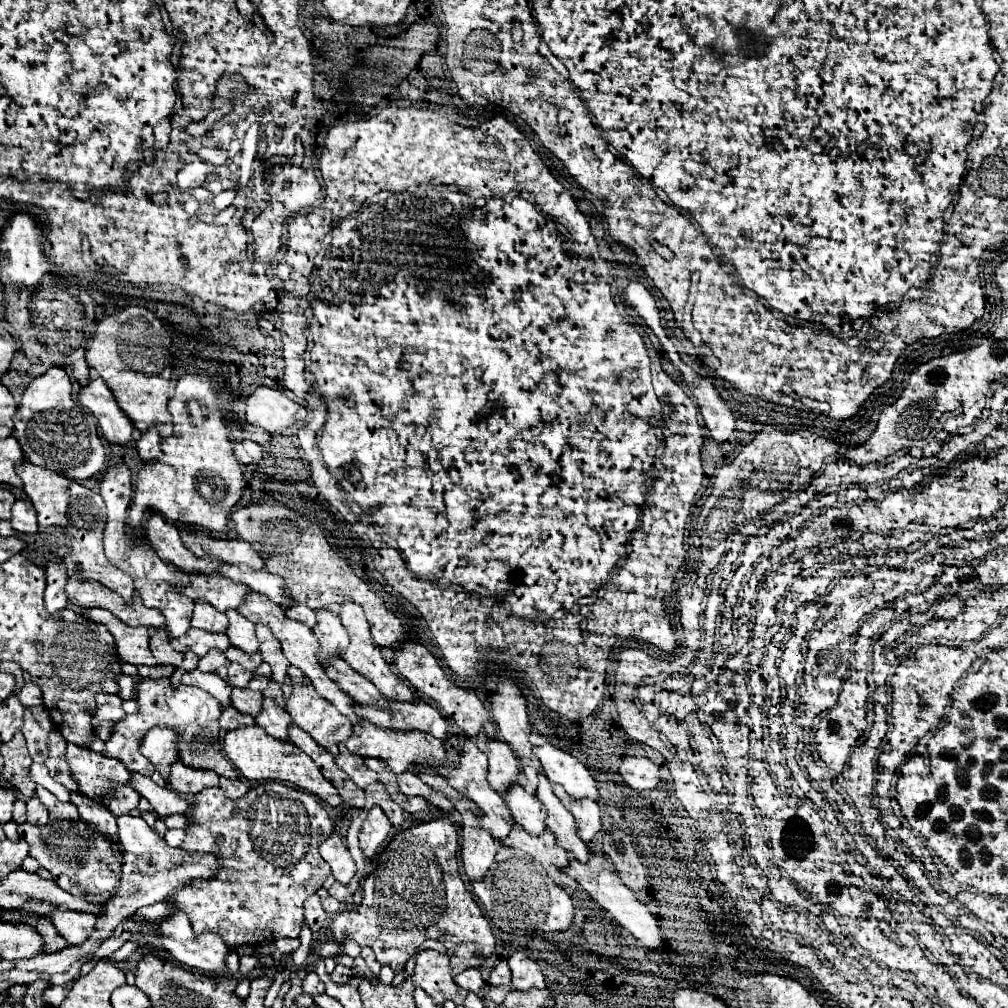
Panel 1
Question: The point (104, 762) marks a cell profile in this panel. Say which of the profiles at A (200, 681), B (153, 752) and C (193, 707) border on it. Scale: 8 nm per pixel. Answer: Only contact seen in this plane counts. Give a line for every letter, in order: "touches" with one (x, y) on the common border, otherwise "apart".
A: apart
B: apart
C: touches (109, 757)

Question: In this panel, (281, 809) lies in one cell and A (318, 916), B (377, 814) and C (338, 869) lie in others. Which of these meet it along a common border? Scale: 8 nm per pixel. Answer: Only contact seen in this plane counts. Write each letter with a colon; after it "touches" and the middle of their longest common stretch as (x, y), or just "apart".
A: touches (303, 905)
B: apart
C: touches (320, 853)

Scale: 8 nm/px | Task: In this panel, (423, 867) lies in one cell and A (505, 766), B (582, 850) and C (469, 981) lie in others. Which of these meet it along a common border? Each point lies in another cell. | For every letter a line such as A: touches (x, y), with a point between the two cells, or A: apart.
A: apart
B: apart
C: touches (465, 970)

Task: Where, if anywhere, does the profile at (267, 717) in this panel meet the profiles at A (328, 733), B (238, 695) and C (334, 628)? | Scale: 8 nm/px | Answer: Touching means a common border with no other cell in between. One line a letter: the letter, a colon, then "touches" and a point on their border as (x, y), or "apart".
A: touches (289, 713)
B: touches (260, 709)
C: apart

